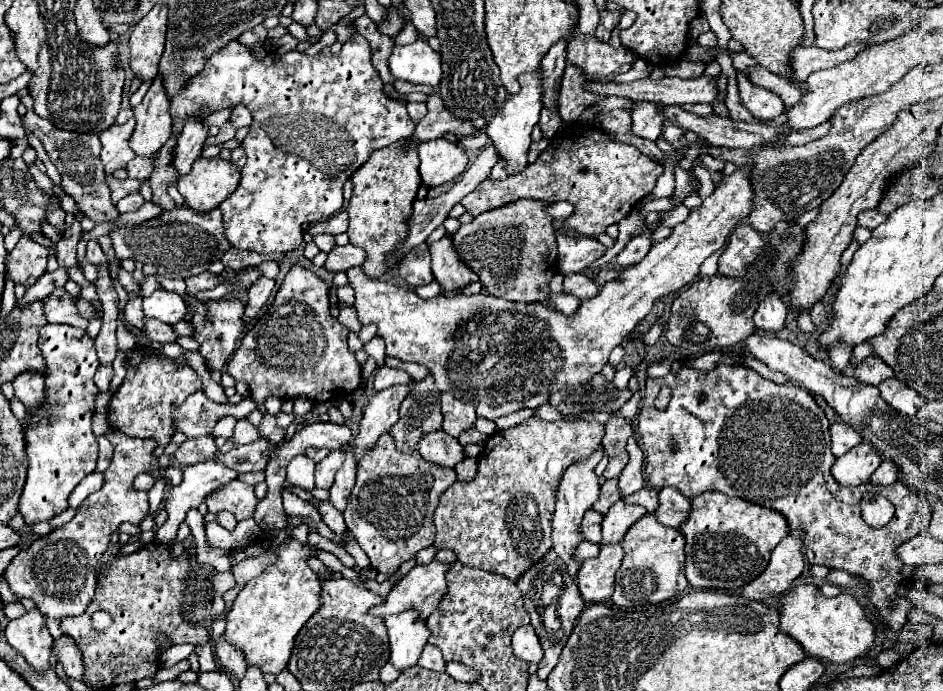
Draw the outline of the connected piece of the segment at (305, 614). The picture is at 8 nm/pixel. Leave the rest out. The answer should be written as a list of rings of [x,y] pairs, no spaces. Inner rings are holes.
[[[288,542],[280,546],[278,562],[266,566],[266,570],[260,576],[252,578],[236,596],[232,610],[226,616],[224,640],[228,640],[228,644],[232,644],[234,648],[240,648],[248,666],[258,666],[262,672],[270,672],[270,674],[280,674],[286,668],[296,634],[306,624],[306,620],[320,608],[320,582],[316,572],[312,572],[310,566],[306,564],[306,558],[312,554],[314,548],[308,544],[302,546],[300,542]]]

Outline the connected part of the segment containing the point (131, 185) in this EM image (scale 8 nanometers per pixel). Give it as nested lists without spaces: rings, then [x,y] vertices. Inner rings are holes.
[[[106,176],[106,180],[108,180],[108,188],[112,190],[112,204],[116,204],[120,198],[128,196],[130,192],[136,192],[140,186],[140,180],[134,180],[134,178],[118,180],[114,176]]]

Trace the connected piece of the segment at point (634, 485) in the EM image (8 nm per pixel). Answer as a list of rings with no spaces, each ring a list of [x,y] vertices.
[[[634,438],[628,440],[626,450],[630,454],[630,462],[628,462],[628,466],[624,468],[624,472],[618,478],[618,490],[620,490],[622,498],[638,492],[644,486],[644,478],[642,478],[642,450],[638,448]]]

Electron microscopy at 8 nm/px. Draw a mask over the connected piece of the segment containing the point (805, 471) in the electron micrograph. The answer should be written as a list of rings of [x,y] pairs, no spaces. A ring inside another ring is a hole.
[[[719,364],[710,371],[684,366],[682,370],[670,372],[662,378],[648,376],[644,384],[642,408],[638,412],[638,432],[644,450],[644,472],[654,488],[674,486],[690,500],[704,492],[720,490],[726,496],[738,496],[780,512],[786,518],[790,530],[800,528],[804,532],[804,556],[810,564],[824,564],[828,568],[840,568],[850,574],[864,576],[864,580],[872,584],[868,596],[878,608],[882,620],[888,622],[892,630],[900,630],[906,624],[906,614],[912,608],[912,602],[900,598],[896,590],[900,584],[908,584],[912,580],[918,582],[918,578],[914,578],[914,568],[902,564],[896,558],[894,550],[896,544],[902,544],[908,538],[920,534],[914,524],[920,496],[914,492],[914,488],[902,482],[894,482],[890,486],[874,486],[868,482],[854,488],[838,484],[830,474],[830,466],[836,458],[830,452],[828,426],[830,424],[824,410],[816,404],[808,390],[794,386],[792,382],[776,384],[742,364]],[[664,386],[672,390],[672,398],[666,412],[658,412],[654,408],[654,400]],[[866,492],[882,494],[894,504],[896,514],[884,528],[870,528],[860,518],[860,496],[864,496]]]

